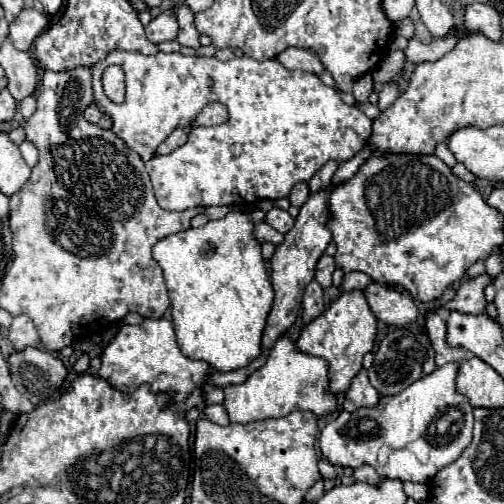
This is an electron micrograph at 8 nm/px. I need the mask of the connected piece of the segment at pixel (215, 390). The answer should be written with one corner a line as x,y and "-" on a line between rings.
205,383
201,387
201,391
203,391
205,403
223,403
223,389
221,387
213,387
213,385

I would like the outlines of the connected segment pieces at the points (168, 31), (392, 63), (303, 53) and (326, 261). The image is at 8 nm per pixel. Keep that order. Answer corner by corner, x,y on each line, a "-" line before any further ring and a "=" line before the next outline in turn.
161,13
159,17
151,19
151,23
145,27
145,33
147,33
147,39
151,43
163,43
163,41
171,41
177,37
177,19
173,13
=
391,49
391,51
383,57
383,61
379,63
379,67
373,71
373,79
375,79
373,91
379,93
379,91
383,89
383,85
385,85
387,81
391,81
391,79
403,69
403,65
405,65
405,55
403,55
403,51
393,51
393,49
=
289,47
285,51
281,51
277,57
275,57
285,69
301,69
301,71
307,71
307,73
315,73
319,75
321,71
325,71
323,63
307,49
297,49
297,47
=
321,255
315,267
315,281
321,283
321,287
331,287
331,275
335,271
335,261
329,255

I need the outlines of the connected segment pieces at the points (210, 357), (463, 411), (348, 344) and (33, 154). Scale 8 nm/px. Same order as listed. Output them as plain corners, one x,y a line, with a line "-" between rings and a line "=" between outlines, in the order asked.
231,211
219,221
169,235
153,247
153,259
165,273
177,341
189,359
203,359
215,371
227,373
247,367
261,355
261,335
273,305
273,287
261,255
261,243
253,237
253,221
247,213
=
447,363
437,367
433,373
421,377
417,383
411,383
405,391
397,395
385,395
379,399
375,407
361,407
353,413
341,411
337,419
325,425
319,437
319,449
323,457
331,465
351,467
357,469
361,465
371,465
375,471
385,479
399,479
399,481
413,481
429,485
433,475
447,467
465,451
465,447
473,439
473,407
465,395
461,395
455,387
459,363
=
349,291
333,301
323,315
319,315
301,331
295,349
307,355
317,355
329,363
329,391
333,391
333,395
339,395
349,389
351,379
363,367
363,355
373,349
375,333
377,319
371,313
365,295
361,291
=
23,141
23,143
19,145
19,149
21,149
23,159
27,161
27,165
29,165
29,167
35,167
35,165
37,165
37,149
35,149
35,145
33,145
31,141

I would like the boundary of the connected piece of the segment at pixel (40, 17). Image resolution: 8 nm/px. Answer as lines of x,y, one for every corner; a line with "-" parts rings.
23,9
9,25
9,39
19,51
29,51
33,41
47,29
47,15
37,9

